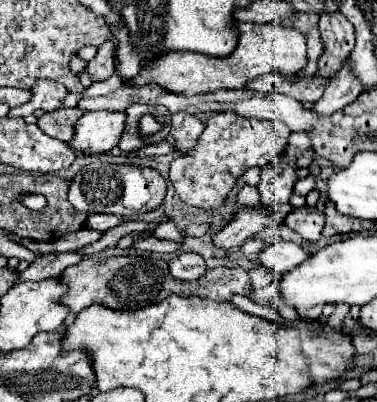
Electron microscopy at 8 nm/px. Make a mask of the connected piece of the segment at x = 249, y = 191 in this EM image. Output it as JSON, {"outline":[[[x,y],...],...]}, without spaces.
{"outline":[[[245,185],[239,193],[237,193],[237,203],[241,207],[257,207],[261,203],[261,197],[259,197],[259,191],[251,185]]]}

